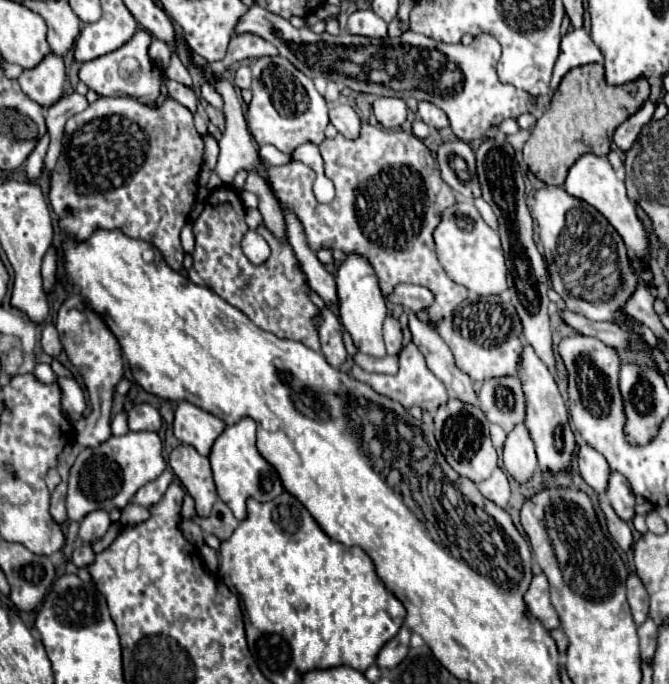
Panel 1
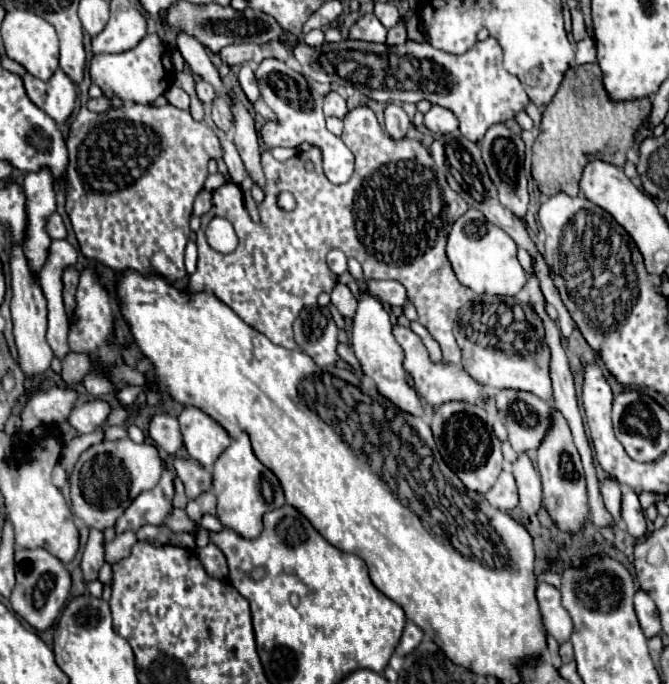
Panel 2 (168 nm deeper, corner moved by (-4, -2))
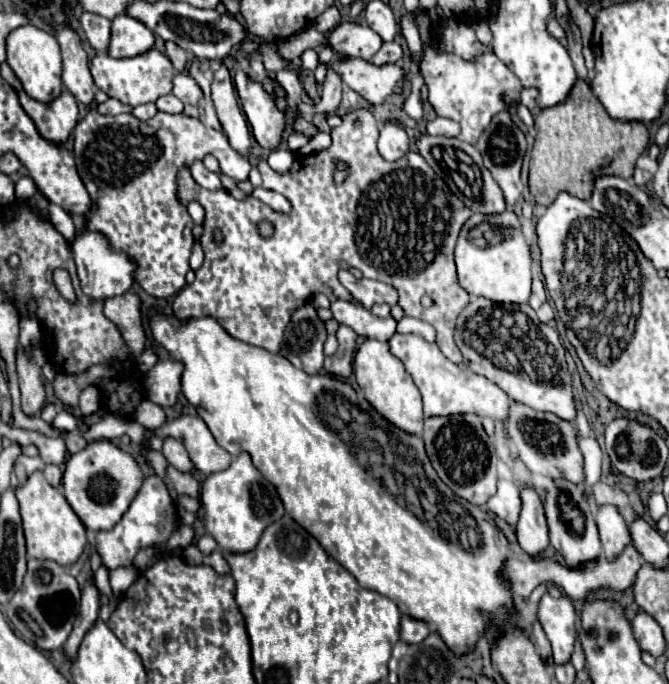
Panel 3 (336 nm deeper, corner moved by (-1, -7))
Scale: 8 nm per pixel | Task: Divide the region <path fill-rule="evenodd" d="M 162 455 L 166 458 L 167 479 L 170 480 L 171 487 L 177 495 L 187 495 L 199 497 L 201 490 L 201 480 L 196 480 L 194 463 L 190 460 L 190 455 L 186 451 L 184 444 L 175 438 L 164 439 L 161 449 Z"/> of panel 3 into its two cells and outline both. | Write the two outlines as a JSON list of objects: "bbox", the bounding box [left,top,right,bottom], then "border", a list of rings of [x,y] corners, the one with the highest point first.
[{"bbox":[161,437,196,474],"border":[[[170,437],[164,439],[161,453],[166,458],[168,465],[176,468],[179,472],[196,474],[194,463],[190,460],[190,455],[182,442]]]},{"bbox":[166,465,201,497],"border":[[[168,465],[166,467],[166,475],[177,495],[199,497],[201,480],[200,478],[196,480],[196,477],[198,477],[196,474],[179,472],[176,468]]]}]

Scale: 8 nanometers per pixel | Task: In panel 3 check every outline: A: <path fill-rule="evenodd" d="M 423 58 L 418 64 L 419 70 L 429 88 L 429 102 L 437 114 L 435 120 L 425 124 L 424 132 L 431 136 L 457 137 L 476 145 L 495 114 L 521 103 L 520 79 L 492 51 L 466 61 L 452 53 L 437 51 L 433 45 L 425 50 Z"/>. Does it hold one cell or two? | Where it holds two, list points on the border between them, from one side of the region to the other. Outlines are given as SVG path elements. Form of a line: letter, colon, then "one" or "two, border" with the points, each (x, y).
A: two, border (437, 116), (449, 117), (457, 123), (460, 130), (456, 136)

